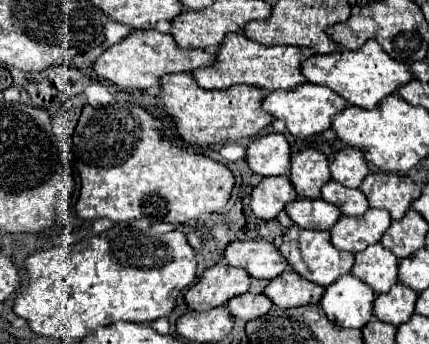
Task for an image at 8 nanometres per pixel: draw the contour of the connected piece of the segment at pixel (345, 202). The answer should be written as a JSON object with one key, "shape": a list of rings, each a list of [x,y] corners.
{"shape":[[[329,181],[323,189],[323,199],[337,205],[343,215],[363,215],[369,209],[367,197],[359,189],[349,189],[345,185],[339,185],[337,181]]]}

